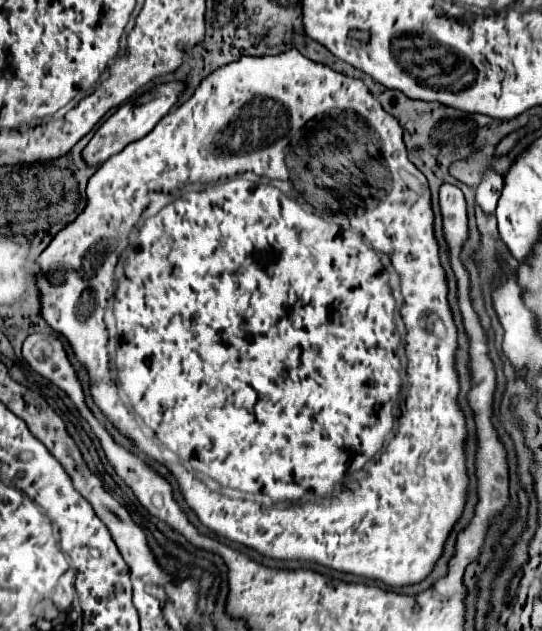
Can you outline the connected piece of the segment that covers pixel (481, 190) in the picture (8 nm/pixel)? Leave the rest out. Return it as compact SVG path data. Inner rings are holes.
M486 170L478 188L476 188L476 202L482 206L486 214L492 214L496 210L496 202L500 198L504 178L496 170Z

